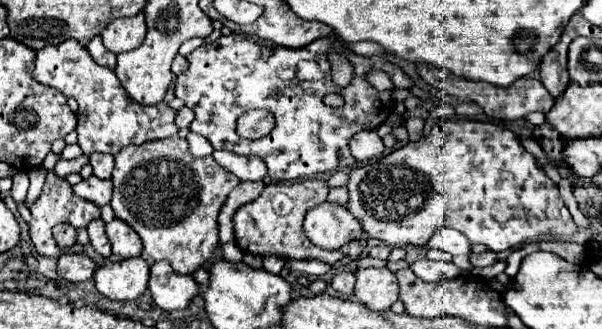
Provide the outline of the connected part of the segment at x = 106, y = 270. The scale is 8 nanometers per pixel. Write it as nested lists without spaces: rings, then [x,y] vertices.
[[[131,257],[123,261],[107,261],[97,267],[93,281],[101,295],[113,301],[137,299],[147,291],[149,263],[143,257]]]

